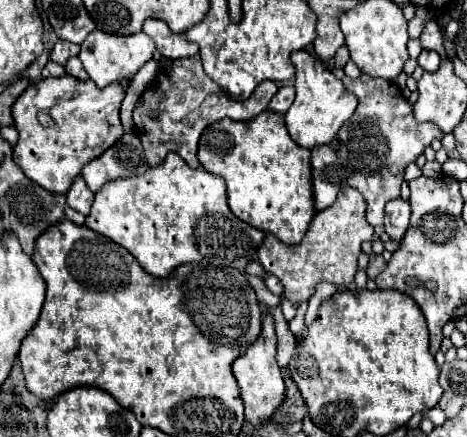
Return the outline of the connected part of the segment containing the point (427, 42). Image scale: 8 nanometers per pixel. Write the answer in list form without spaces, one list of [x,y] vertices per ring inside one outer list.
[[[434,19],[427,20],[423,34],[421,35],[420,42],[422,48],[425,50],[435,50],[439,53],[442,60],[449,59],[443,47],[442,34],[439,27],[437,27],[437,21]]]

